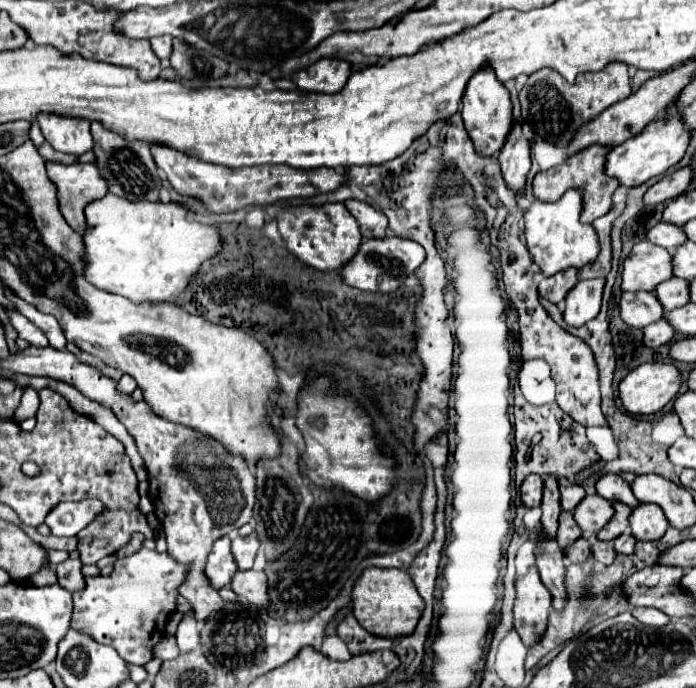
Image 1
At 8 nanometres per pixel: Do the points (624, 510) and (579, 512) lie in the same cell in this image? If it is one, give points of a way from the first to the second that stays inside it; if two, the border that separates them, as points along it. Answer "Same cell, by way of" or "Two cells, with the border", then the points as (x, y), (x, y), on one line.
Two cells, with the border (598, 532), (614, 516), (614, 508), (611, 502)

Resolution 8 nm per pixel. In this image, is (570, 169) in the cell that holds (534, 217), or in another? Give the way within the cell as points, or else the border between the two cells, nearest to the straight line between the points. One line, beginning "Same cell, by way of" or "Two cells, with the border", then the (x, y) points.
Two cells, with the border (537, 200), (556, 202), (560, 200), (560, 197), (566, 191), (579, 189), (582, 194), (580, 221), (583, 224), (592, 224)

